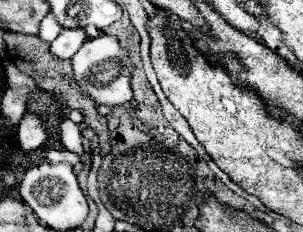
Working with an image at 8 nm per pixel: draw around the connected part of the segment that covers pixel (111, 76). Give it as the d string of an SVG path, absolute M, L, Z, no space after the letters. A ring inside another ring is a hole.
M101 35L97 39L87 39L81 49L73 55L73 79L81 87L83 93L87 93L97 105L123 105L131 101L133 93L129 87L131 81L131 61L127 57L127 51L119 47L117 39L111 35Z

